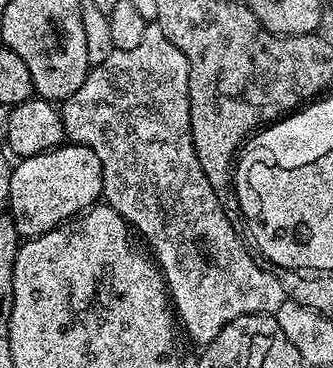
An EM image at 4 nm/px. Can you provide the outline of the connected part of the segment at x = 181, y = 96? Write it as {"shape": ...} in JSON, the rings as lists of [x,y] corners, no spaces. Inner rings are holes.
{"shape":[[[149,23],[138,47],[130,47],[130,51],[113,49],[101,65],[91,66],[82,87],[78,87],[59,110],[67,140],[90,147],[90,151],[98,155],[98,163],[102,163],[103,200],[118,211],[129,226],[137,228],[156,252],[154,259],[170,292],[179,324],[180,321],[184,324],[189,339],[197,347],[209,345],[226,323],[234,323],[234,319],[242,315],[274,315],[278,307],[282,307],[286,300],[282,283],[278,283],[271,268],[248,254],[243,239],[236,234],[224,210],[225,202],[214,195],[214,187],[210,187],[210,179],[206,179],[198,163],[190,127],[186,55],[162,35],[162,27]]]}

